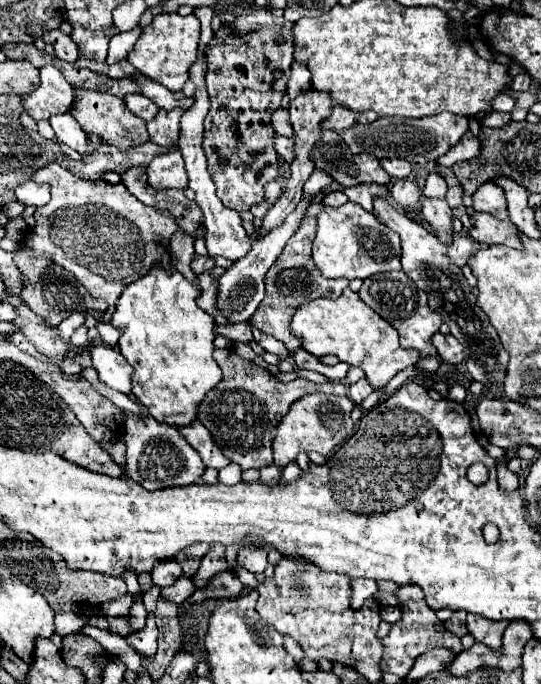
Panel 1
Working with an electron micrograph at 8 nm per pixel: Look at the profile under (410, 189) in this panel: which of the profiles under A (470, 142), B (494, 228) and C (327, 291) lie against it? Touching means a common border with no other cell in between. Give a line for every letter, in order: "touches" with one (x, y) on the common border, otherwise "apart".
A: apart
B: apart
C: apart

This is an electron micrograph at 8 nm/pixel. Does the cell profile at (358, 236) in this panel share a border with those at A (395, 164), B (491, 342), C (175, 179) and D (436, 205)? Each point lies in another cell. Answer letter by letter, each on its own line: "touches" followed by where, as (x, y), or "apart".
A: apart
B: touches (392, 231)
C: apart
D: apart

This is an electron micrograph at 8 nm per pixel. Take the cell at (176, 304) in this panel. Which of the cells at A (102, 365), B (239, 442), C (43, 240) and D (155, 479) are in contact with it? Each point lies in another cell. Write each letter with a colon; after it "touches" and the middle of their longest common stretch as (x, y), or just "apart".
A: touches (129, 366)
B: touches (214, 386)
C: touches (140, 277)
D: touches (160, 421)

